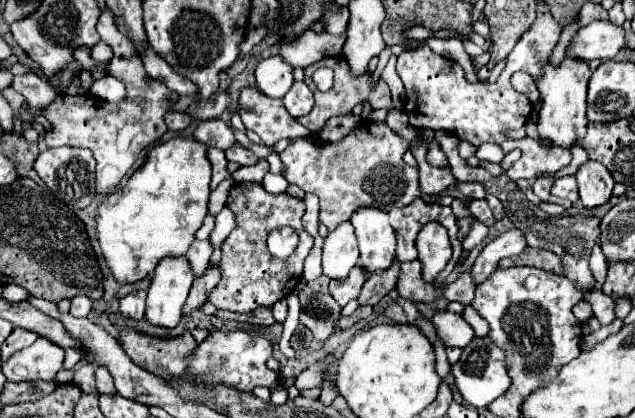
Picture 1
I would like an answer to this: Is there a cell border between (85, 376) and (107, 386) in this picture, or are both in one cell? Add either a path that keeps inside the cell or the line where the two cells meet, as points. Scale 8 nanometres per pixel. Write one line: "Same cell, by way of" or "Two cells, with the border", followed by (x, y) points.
Two cells, with the border (96, 366), (95, 377), (97, 391), (99, 391), (99, 394)

